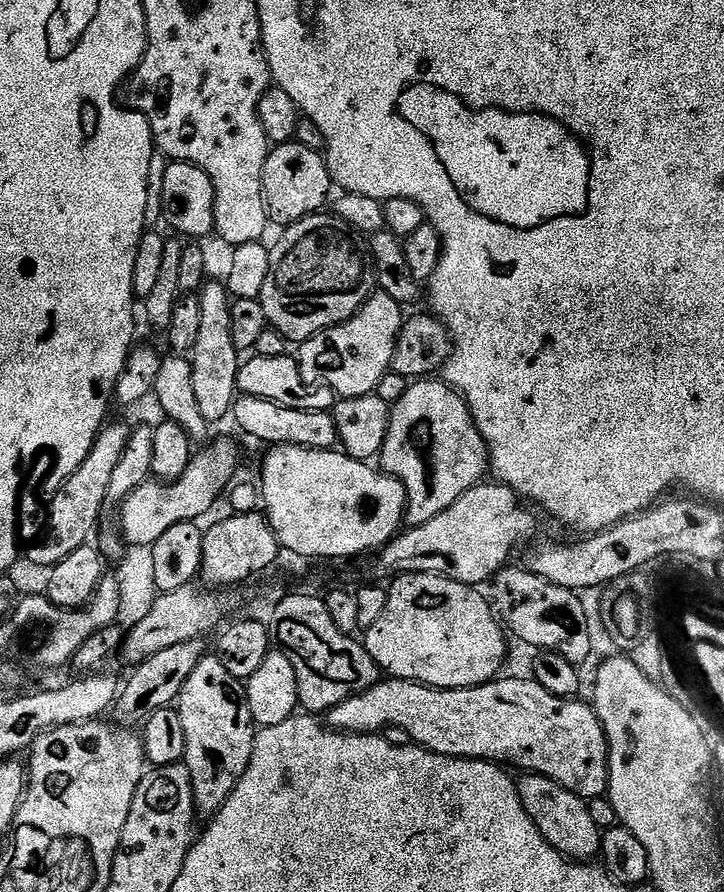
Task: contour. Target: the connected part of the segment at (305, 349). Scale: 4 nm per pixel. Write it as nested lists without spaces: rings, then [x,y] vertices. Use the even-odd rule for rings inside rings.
[[[379,290],[372,293],[372,297],[361,306],[353,316],[341,324],[333,324],[331,328],[322,330],[317,336],[299,345],[300,356],[298,363],[305,380],[310,384],[325,384],[336,391],[337,397],[370,396],[373,395],[387,372],[392,371],[392,359],[396,353],[398,334],[402,330],[406,319],[405,309],[390,294]]]

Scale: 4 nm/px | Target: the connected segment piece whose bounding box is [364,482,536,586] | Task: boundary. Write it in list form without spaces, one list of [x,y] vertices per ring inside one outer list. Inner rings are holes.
[[[481,482],[466,490],[454,506],[430,518],[430,522],[409,527],[409,532],[401,531],[375,553],[376,560],[365,566],[365,574],[373,576],[376,579],[373,581],[384,582],[384,579],[425,572],[463,584],[487,585],[503,568],[509,567],[512,551],[536,532],[536,516],[521,496],[506,484],[488,483]]]

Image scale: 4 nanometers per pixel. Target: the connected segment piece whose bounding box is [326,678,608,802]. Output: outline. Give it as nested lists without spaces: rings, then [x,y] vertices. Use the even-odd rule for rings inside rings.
[[[384,678],[370,690],[331,708],[326,720],[337,732],[380,734],[387,728],[400,727],[409,735],[411,743],[429,748],[431,752],[465,760],[491,760],[501,766],[513,764],[524,768],[520,770],[525,773],[550,777],[586,801],[595,801],[595,796],[603,797],[608,790],[608,740],[591,703],[550,694],[550,690],[531,678],[504,679],[497,678],[477,688],[443,689],[413,684],[410,680]]]

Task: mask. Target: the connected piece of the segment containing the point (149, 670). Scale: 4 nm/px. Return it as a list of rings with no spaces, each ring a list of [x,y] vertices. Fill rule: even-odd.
[[[191,640],[190,642],[178,642],[178,646],[170,646],[167,650],[161,650],[150,658],[135,665],[131,669],[128,681],[123,681],[119,689],[116,703],[114,705],[115,723],[129,729],[143,725],[144,721],[160,709],[167,709],[175,705],[180,698],[182,686],[186,686],[186,678],[194,674],[198,662],[202,662],[206,655],[204,640]]]

